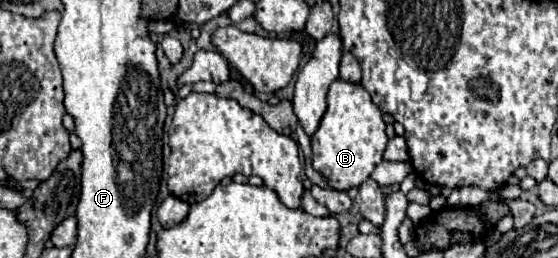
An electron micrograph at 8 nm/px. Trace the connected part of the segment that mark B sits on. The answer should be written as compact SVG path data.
M336 79L328 91L328 109L320 121L320 129L312 135L312 167L330 183L334 189L348 191L360 187L374 167L382 161L388 137L382 111L372 103L370 93L344 79Z

